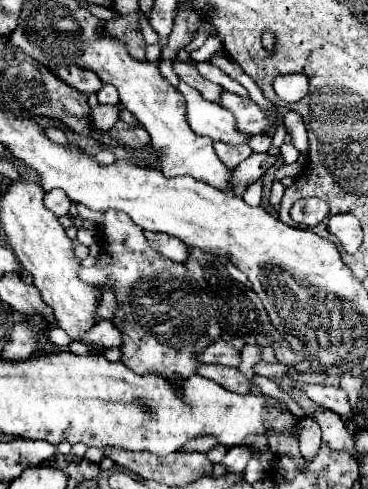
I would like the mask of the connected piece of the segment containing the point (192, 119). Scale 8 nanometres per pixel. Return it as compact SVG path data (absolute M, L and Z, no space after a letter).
M180 82L180 94L186 102L186 122L198 136L208 136L216 142L246 144L248 138L234 128L234 116L216 102L204 100L194 88Z

